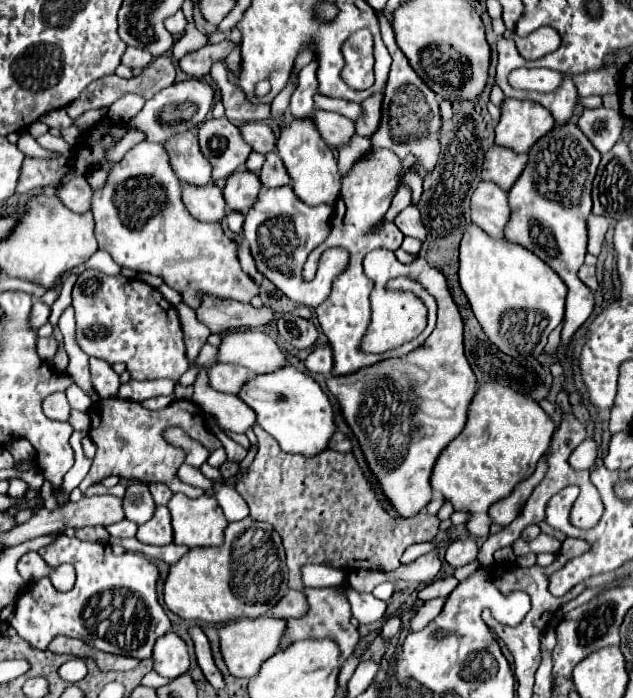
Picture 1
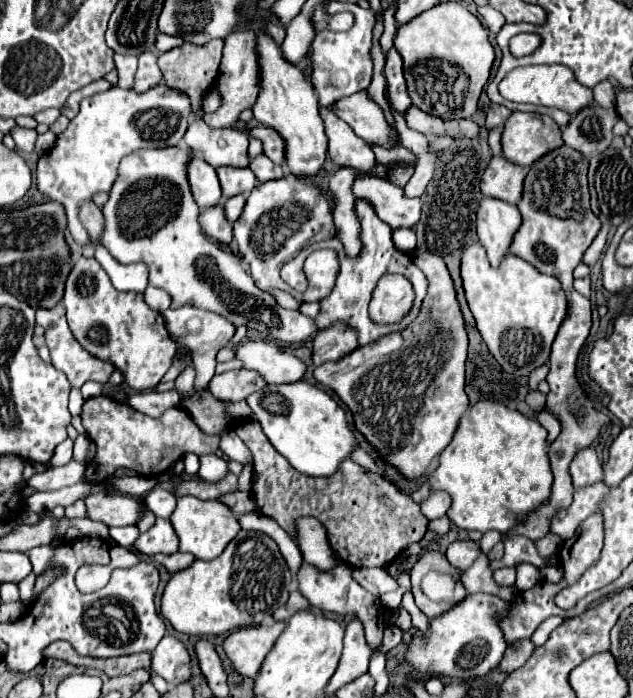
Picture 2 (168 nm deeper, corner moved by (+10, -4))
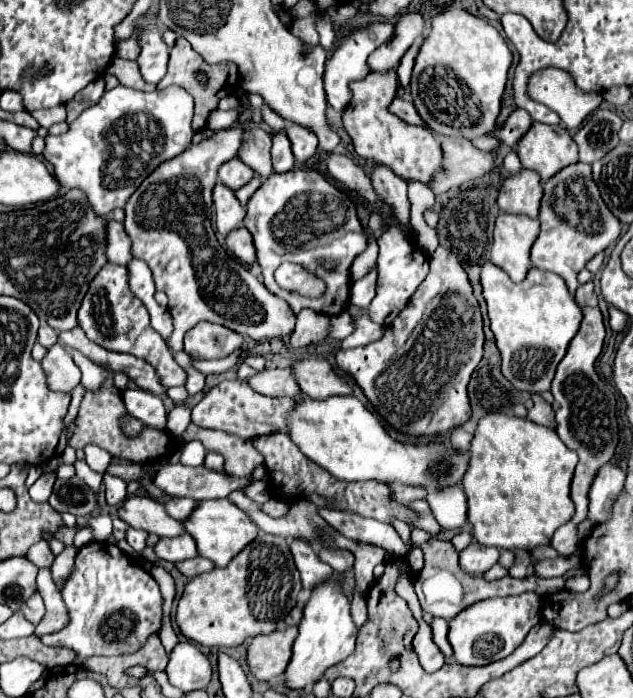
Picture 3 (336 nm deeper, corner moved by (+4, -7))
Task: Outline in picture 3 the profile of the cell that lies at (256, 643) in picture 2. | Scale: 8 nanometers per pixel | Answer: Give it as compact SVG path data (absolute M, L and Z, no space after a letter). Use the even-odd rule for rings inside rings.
M287 627L283 631L253 637L253 641L247 647L247 663L251 673L261 681L283 675L291 659L291 645L295 637L297 627Z

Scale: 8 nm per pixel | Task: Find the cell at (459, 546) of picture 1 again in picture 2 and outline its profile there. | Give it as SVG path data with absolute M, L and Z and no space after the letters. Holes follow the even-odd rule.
M457 540L447 548L447 560L461 572L467 570L479 558L479 554L481 554L479 542L473 540Z

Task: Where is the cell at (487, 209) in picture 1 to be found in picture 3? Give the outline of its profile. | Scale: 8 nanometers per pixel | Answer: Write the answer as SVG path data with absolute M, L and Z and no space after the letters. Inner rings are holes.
M499 213L493 231L491 261L507 271L507 275L521 283L531 265L529 249L539 233L539 221L527 215Z

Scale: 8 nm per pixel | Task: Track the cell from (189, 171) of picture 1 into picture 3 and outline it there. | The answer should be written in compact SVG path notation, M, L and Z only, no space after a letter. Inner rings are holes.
M219 181L213 187L213 207L217 217L217 229L221 235L227 235L229 231L237 229L243 223L245 209L239 205L235 193L231 193Z

